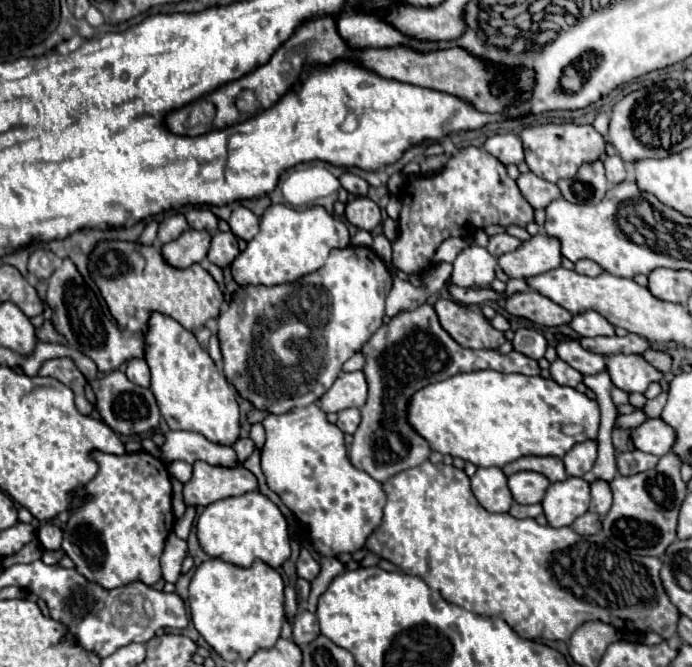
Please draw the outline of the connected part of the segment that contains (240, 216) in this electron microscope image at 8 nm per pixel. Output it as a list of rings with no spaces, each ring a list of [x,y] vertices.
[[[244,206],[234,208],[228,224],[230,224],[232,232],[234,232],[238,238],[246,240],[246,242],[250,242],[250,240],[258,234],[258,230],[260,230],[260,220],[258,220],[258,216],[252,214],[252,212],[250,212],[248,208],[244,208]]]

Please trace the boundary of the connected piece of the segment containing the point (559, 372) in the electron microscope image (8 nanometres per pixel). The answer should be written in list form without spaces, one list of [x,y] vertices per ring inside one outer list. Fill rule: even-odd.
[[[560,358],[556,362],[552,362],[550,374],[562,386],[572,386],[574,388],[576,384],[582,382],[582,374],[578,370],[574,370],[570,364],[566,364],[564,360],[560,360]]]

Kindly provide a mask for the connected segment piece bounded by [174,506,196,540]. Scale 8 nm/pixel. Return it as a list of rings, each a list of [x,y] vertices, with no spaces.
[[[188,506],[186,512],[184,512],[184,516],[176,522],[176,530],[174,530],[174,534],[176,534],[178,538],[186,540],[188,534],[190,534],[190,528],[192,528],[194,518],[196,518],[196,508],[194,508],[194,506]]]

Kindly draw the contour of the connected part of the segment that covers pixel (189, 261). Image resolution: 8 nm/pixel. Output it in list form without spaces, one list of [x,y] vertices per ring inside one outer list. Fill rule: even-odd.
[[[186,230],[178,240],[164,244],[162,256],[174,268],[188,268],[196,262],[202,262],[208,254],[212,234],[206,230]]]

